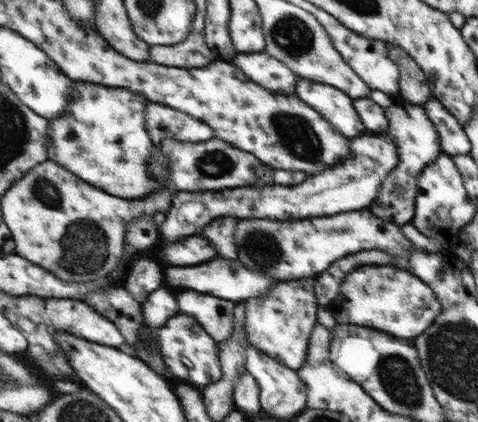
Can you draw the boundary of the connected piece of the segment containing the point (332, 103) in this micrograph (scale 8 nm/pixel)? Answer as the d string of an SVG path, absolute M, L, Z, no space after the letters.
M302 79L297 84L297 95L319 111L334 125L334 129L350 140L367 133L366 125L354 106L354 99L338 87Z

